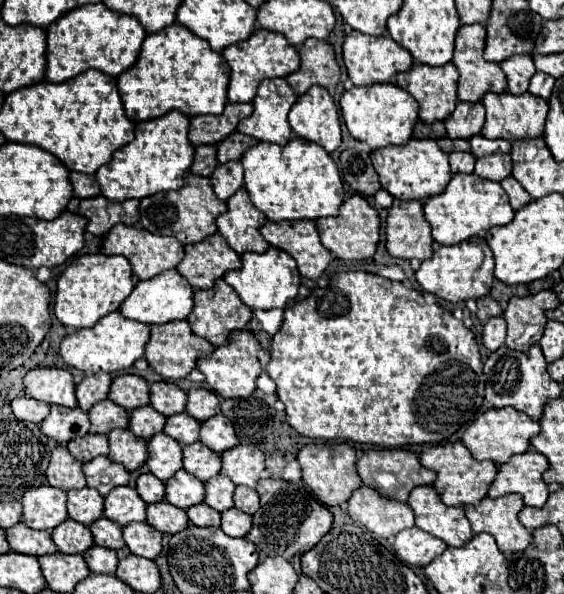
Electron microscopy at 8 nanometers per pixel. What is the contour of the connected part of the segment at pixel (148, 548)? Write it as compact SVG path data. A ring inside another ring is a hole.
M132 522L132 524L124 526L122 532L124 532L124 542L126 542L126 546L130 548L132 554L144 556L144 558L150 558L150 560L154 560L160 554L162 532L158 532L150 524Z

